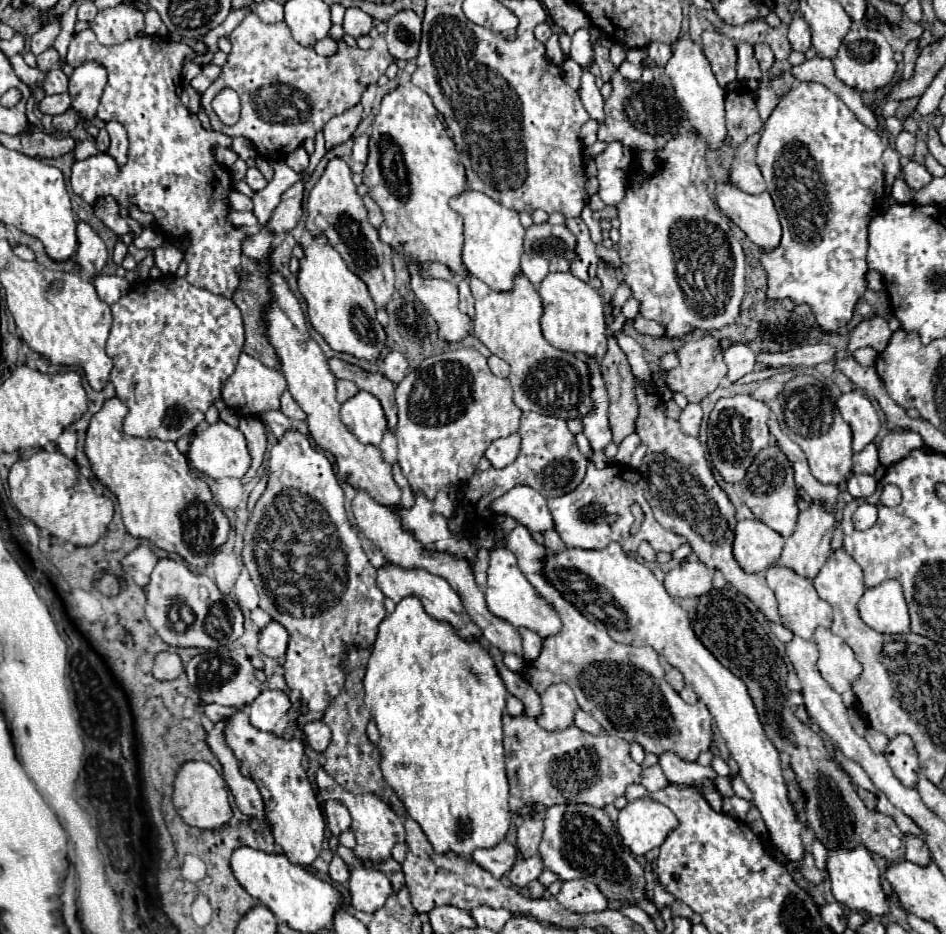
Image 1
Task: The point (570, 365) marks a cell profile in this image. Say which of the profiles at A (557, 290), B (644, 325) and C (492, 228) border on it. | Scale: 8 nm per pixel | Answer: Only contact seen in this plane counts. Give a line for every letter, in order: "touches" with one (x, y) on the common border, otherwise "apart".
A: touches (541, 329)
B: apart
C: touches (491, 287)

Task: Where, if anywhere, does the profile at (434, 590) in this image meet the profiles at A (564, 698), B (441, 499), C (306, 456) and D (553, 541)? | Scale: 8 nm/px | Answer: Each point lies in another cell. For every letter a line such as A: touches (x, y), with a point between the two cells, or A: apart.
A: apart
B: apart
C: touches (377, 585)
D: apart

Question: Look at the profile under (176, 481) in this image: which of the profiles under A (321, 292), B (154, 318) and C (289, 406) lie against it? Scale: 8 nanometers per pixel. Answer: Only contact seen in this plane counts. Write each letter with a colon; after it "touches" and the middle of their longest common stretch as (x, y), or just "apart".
A: apart
B: touches (133, 435)
C: apart

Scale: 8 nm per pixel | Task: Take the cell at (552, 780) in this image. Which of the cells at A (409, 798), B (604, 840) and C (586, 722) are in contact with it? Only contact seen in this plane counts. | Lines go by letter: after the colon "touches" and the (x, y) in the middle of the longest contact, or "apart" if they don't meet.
A: touches (505, 767)
B: touches (576, 804)
C: touches (585, 731)

